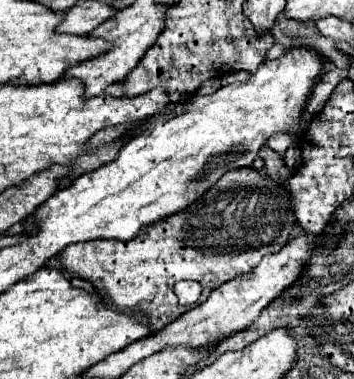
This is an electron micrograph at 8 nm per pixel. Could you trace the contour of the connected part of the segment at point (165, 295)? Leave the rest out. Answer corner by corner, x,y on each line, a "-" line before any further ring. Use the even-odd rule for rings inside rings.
238,168
228,170
210,190
206,190
190,208
184,208
182,212
176,212
174,216
168,216
162,220
162,224
150,224
150,228
138,232
134,240
122,242
122,240
96,239
86,244
70,244
62,250
60,262
62,266
72,272
78,278
84,278
94,284
98,292
102,292
108,298
108,304
116,310
142,310
146,306
146,312
150,314
150,326
154,330
162,330
166,324
174,322
178,316
186,312
186,306
180,306
178,314
178,298
174,294
174,282
178,280
196,280
200,282
202,296
194,304
206,302
206,296
224,282
242,276
246,272
252,272
252,268
266,256
280,252
288,240
290,234
296,232
298,220
294,216
294,202
290,196
288,186
284,186
280,180
270,178
266,172
258,172
254,168

